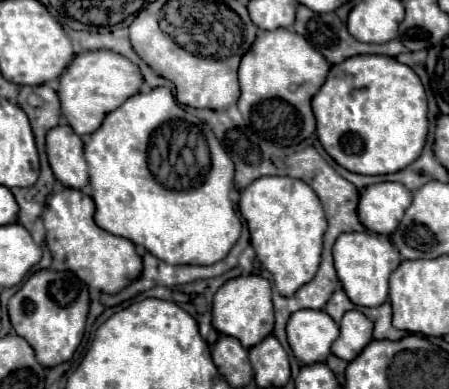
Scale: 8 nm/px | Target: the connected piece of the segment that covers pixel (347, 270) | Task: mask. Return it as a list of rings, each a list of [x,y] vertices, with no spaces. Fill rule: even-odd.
[[[367,231],[343,233],[333,245],[333,257],[335,257],[335,269],[339,281],[343,283],[345,293],[355,305],[377,307],[387,301],[387,279],[391,271],[397,269],[401,263],[399,251],[389,241],[383,241],[375,233],[367,233]]]

